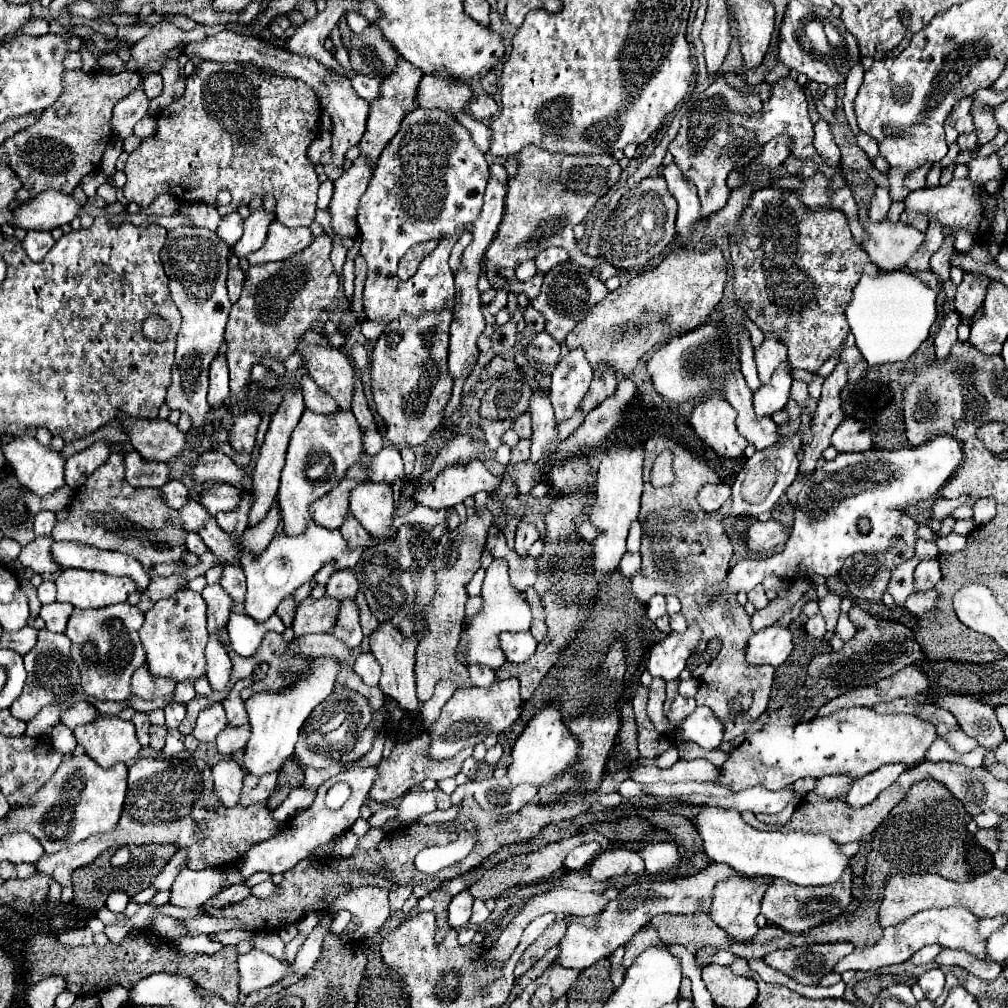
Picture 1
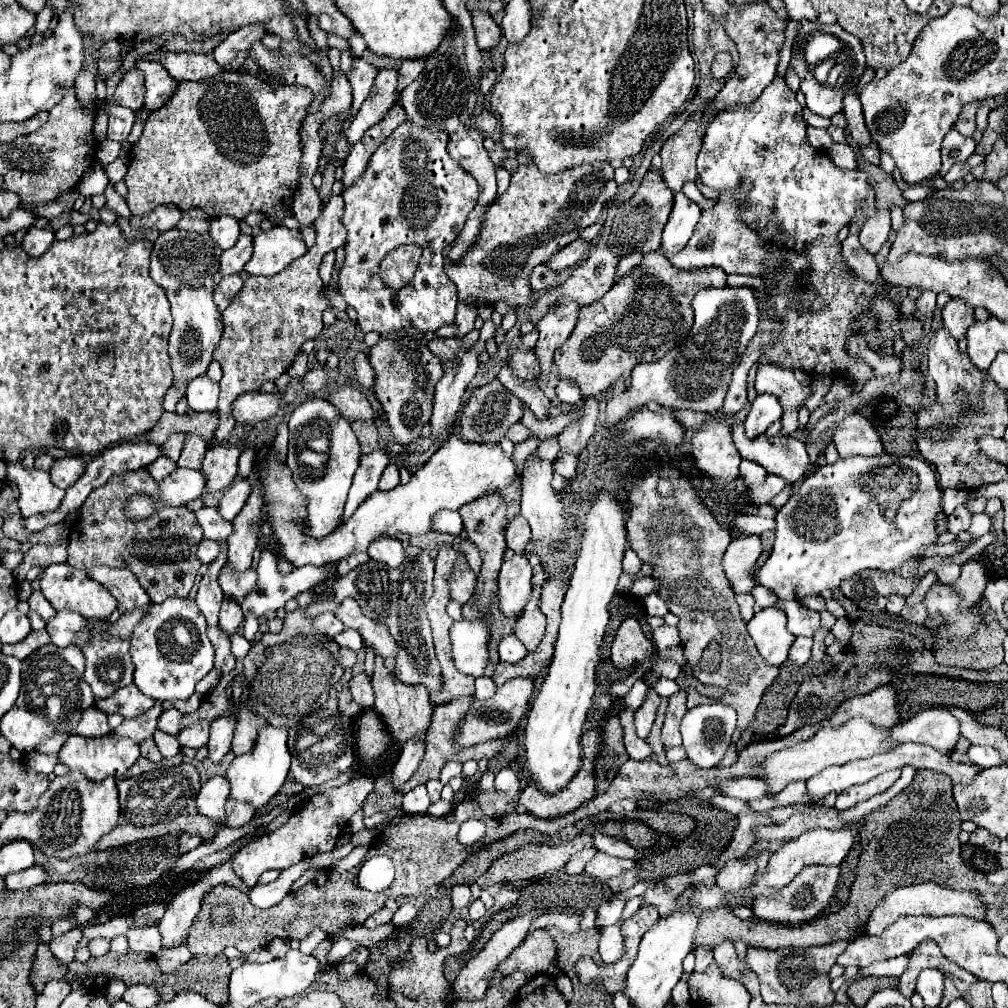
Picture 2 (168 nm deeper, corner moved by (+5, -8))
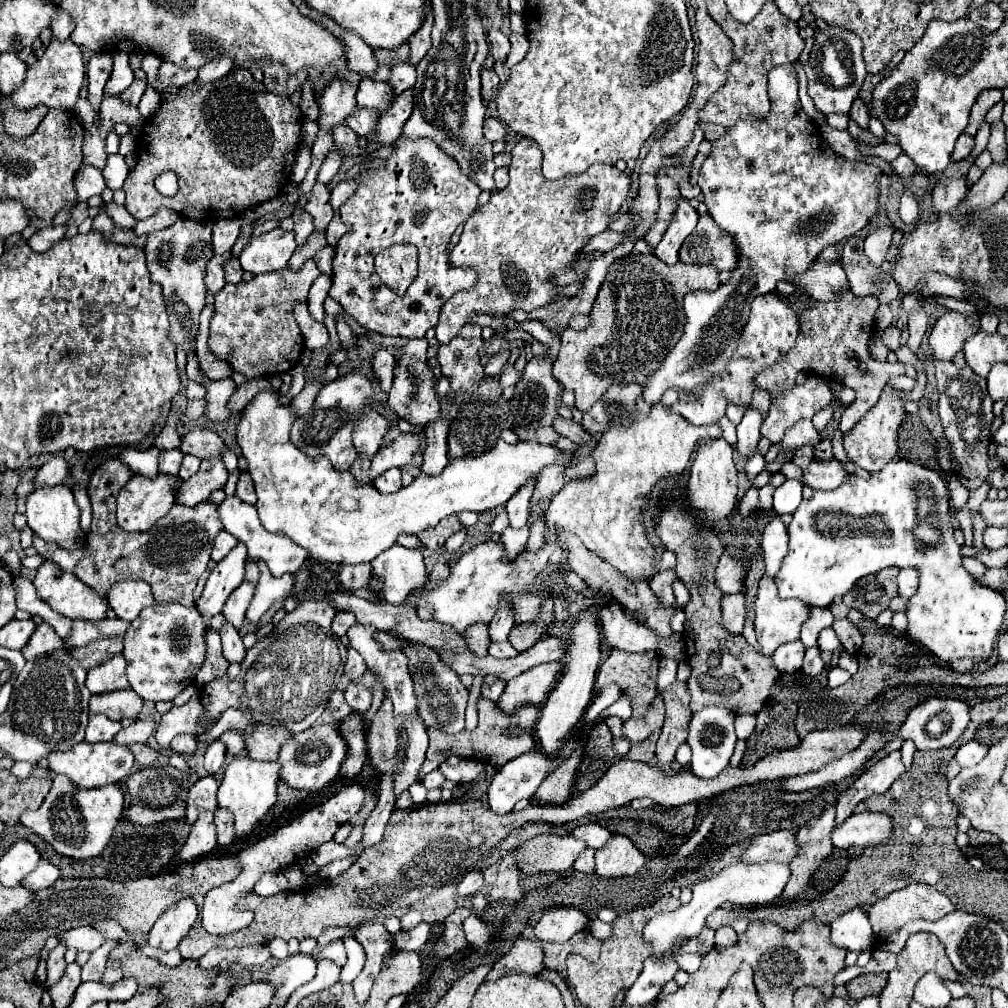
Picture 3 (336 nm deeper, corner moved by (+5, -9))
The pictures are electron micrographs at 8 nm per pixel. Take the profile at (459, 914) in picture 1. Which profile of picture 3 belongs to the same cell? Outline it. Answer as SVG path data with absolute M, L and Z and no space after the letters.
M474 869L474 871L470 871L470 873L462 879L462 883L458 885L458 893L460 893L460 895L478 893L480 887L482 887L482 883L484 883L484 875L482 875L482 871L480 871L480 869Z

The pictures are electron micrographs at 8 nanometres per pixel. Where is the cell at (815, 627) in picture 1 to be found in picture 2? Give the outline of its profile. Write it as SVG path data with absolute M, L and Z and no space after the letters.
M800 636L796 638L796 642L792 644L790 648L790 660L796 664L796 666L802 666L810 660L810 648L812 648L812 638L806 638L806 636Z

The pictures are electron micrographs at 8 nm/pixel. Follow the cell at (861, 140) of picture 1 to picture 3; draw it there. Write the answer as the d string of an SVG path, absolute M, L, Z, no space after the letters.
M860 97L854 99L852 103L852 109L850 109L850 119L854 119L862 129L868 129L868 119L870 119L870 113L864 105L864 101Z

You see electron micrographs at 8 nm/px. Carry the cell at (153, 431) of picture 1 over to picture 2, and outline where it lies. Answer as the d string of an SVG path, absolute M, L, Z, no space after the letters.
M172 434L172 436L168 436L168 440L160 446L162 448L162 456L168 456L170 460L178 462L182 444L184 444L184 434Z

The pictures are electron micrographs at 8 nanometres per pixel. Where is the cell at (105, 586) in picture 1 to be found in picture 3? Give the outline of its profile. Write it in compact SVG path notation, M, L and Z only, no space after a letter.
M44 561L34 577L34 587L38 591L38 597L48 603L54 611L58 611L60 615L66 615L70 619L84 619L84 621L100 621L106 617L108 611L108 601L106 597L100 597L96 593L92 593L92 589L88 589L88 585L84 585L74 573L68 573L64 569L60 569L60 565L56 565L54 561Z

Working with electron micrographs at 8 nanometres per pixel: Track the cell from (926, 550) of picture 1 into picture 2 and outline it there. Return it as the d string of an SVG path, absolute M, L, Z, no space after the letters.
M936 562L932 566L932 572L936 572L938 582L942 584L952 584L960 578L960 566L958 564L944 564L944 562Z

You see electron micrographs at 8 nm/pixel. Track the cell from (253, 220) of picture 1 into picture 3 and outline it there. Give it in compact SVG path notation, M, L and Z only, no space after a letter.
M232 253L228 255L220 255L220 257L212 257L208 261L208 267L206 267L206 277L204 277L204 283L206 283L206 291L216 295L222 287L224 287L224 263L226 259L230 257Z

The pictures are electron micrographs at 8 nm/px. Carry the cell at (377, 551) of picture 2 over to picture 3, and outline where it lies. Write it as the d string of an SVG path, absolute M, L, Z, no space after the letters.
M392 545L392 549L386 549L370 565L372 575L382 585L382 599L392 605L404 603L404 599L414 589L424 587L428 579L422 551L406 549L400 545Z

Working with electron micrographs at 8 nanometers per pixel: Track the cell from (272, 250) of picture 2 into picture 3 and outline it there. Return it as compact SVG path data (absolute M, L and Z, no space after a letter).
M276 227L260 237L252 237L238 259L244 271L258 275L286 269L286 263L294 251L296 251L294 233Z

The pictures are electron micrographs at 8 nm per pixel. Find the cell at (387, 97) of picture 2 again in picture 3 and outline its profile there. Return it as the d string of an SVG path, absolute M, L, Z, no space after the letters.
M404 63L404 65L392 67L390 83L394 87L394 95L400 95L402 91L414 87L414 83L416 83L416 69L414 69L414 65Z

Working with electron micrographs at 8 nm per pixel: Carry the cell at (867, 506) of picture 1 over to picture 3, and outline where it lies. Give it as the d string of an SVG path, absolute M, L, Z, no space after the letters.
M898 459L898 461L890 461L882 471L878 473L872 473L870 479L862 479L858 475L854 475L850 481L846 481L840 489L834 489L834 491L814 491L814 497L812 499L802 499L802 503L798 505L798 509L794 511L794 517L792 517L792 523L788 525L788 533L790 533L790 549L788 549L788 555L784 557L782 561L782 567L780 571L776 573L776 585L778 585L778 591L780 591L780 597L782 599L802 599L804 603L808 603L810 607L828 607L836 597L844 597L848 593L848 589L852 589L852 585L864 577L864 575L870 575L870 573L878 573L880 569L884 567L912 567L920 573L920 587L918 587L918 593L914 597L910 597L906 607L906 617L908 617L908 635L916 641L920 641L922 645L926 645L936 657L940 657L942 661L952 661L952 659L962 659L962 657L968 657L968 659L974 659L974 661L988 661L992 655L994 655L994 639L1004 623L1004 613L1006 613L1006 601L1004 601L1004 595L1000 591L994 591L986 585L980 585L980 581L976 581L966 569L962 569L962 553L960 553L960 545L956 543L954 539L954 527L952 527L952 517L950 517L950 493L948 493L948 487L946 487L946 481L932 469L926 469L922 465L916 465L912 461L906 461L906 459Z

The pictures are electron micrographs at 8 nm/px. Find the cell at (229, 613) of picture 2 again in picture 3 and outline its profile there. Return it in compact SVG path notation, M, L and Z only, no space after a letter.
M224 623L224 627L220 629L220 637L222 637L222 655L230 661L230 663L240 663L246 655L244 643L240 633L234 629L232 623Z

